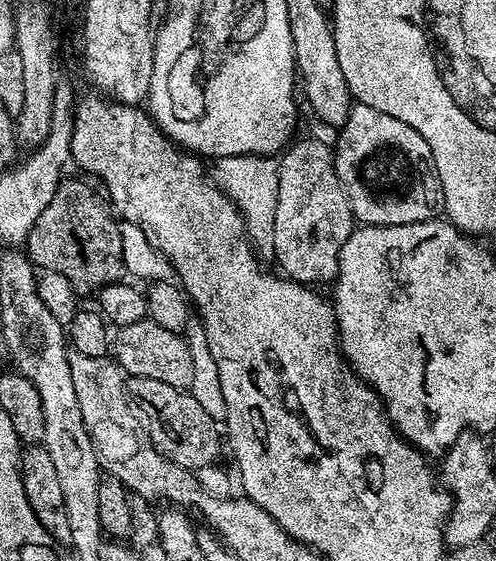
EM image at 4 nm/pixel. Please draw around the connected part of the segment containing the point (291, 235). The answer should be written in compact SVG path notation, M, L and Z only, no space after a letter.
M299 138L279 158L279 200L275 204L271 245L286 279L329 284L336 279L337 253L355 228L355 219L333 165L330 143L328 146L317 138Z

